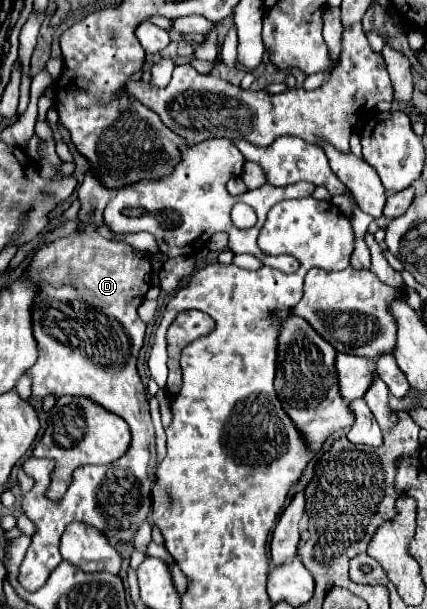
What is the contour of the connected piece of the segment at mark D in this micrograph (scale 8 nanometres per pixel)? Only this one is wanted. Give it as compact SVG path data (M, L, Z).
M87 173L77 191L81 203L77 215L81 231L41 247L21 275L31 279L37 287L31 321L39 357L27 371L33 377L33 399L43 399L49 393L57 393L57 397L93 397L101 407L123 417L131 429L127 453L109 465L77 467L61 501L49 501L45 497L53 461L29 457L23 463L23 471L35 479L35 485L23 497L21 507L37 525L37 533L31 537L29 551L19 571L21 585L27 591L37 591L61 561L59 539L69 523L83 521L95 525L109 539L131 541L139 523L147 519L151 509L151 485L157 455L155 431L145 387L135 367L145 338L145 323L139 319L137 307L151 285L151 261L149 253L127 243L111 243L97 233L97 227L103 222L104 209L115 193L105 191L105 187Z

